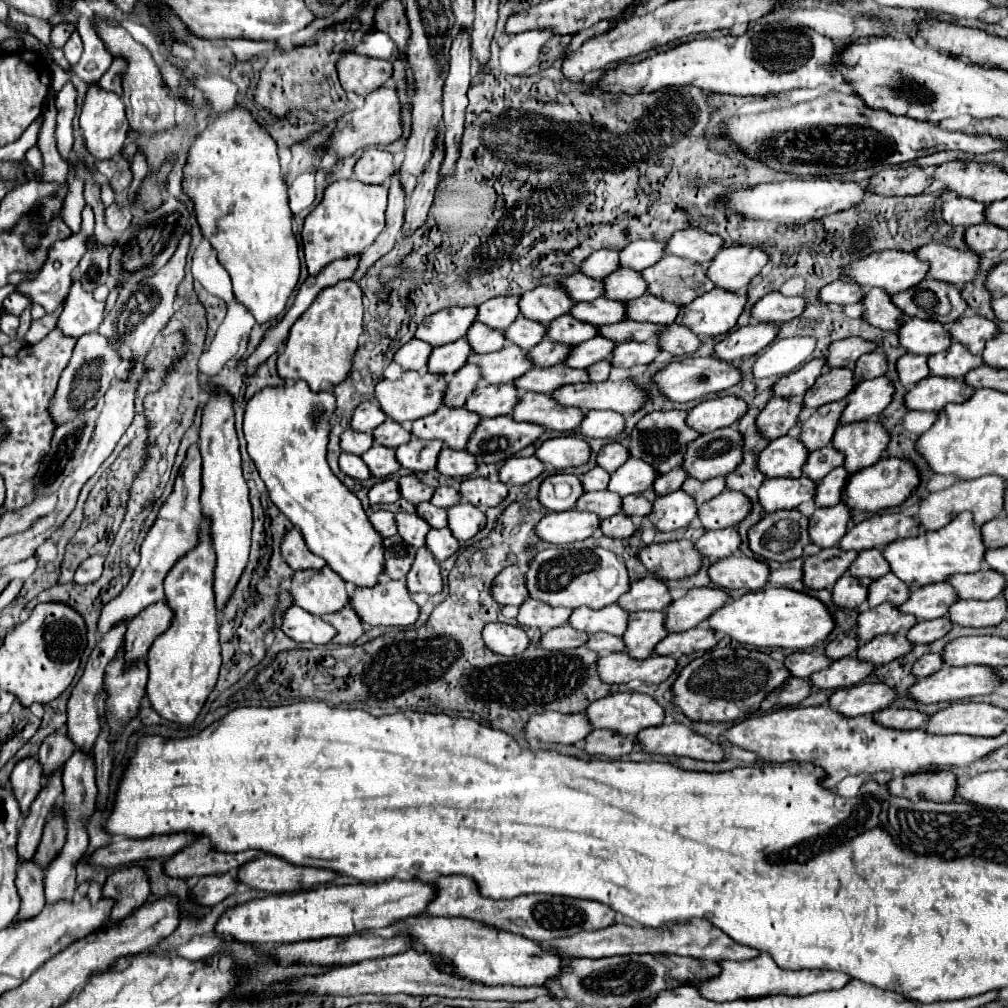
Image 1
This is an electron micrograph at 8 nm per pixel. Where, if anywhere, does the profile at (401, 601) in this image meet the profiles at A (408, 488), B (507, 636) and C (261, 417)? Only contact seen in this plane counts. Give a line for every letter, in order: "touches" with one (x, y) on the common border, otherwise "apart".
A: apart
B: apart
C: touches (370, 587)

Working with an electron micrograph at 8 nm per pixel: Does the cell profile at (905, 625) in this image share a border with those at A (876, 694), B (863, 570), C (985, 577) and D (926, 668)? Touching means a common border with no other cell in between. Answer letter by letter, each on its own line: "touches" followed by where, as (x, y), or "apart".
A: apart
B: apart
C: apart
D: apart

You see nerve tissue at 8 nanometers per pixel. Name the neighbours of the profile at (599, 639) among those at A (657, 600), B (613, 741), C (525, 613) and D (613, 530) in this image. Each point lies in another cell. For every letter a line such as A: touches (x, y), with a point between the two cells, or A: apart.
A: apart
B: apart
C: apart
D: apart

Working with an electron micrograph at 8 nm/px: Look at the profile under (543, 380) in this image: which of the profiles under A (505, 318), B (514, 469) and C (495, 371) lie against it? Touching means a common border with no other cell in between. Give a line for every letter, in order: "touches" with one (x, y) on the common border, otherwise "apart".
A: apart
B: apart
C: touches (523, 374)

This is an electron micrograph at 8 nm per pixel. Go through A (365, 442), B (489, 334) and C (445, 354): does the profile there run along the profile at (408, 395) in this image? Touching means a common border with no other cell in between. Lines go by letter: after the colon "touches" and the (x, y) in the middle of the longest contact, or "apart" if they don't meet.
A: apart
B: apart
C: touches (435, 373)

